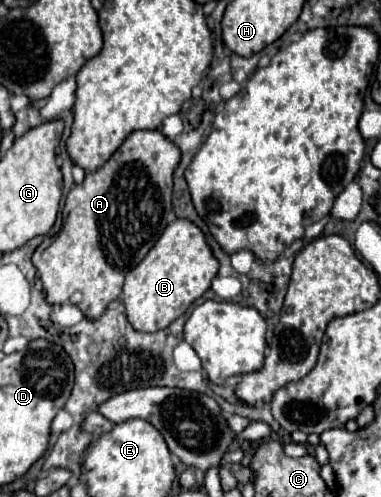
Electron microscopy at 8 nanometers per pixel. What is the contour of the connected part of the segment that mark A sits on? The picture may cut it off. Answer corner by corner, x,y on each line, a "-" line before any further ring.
138,130
138,132
132,132
132,134
124,140
124,144
112,154
112,158
110,158
102,168
98,168
96,172
88,172
86,178
84,178
84,182
78,184
78,186
74,186
74,188
70,190
70,194
66,196
66,204
64,204
64,212
68,212
68,214
66,214
66,218
64,218
64,224
62,224
62,230
60,230
58,238
54,238
48,248
36,250
34,256
32,256
32,264
34,264
36,272
38,272
38,278
42,280
44,294
46,294
46,302
48,302
48,304
68,304
68,302
70,302
70,296
78,292
78,294
82,296
82,300
80,300
76,306
84,312
84,316
86,316
88,320
96,320
96,318
102,316
102,312
108,308
108,304
122,294
124,276
126,276
136,264
140,264
140,260
144,260
144,256
148,254
148,250
152,248
152,244
156,244
156,240
158,240
160,234
164,232
164,228
176,220
174,210
172,210
172,172
176,170
176,164
178,164
178,162
180,162
180,150
178,150
176,144
170,142
160,130

